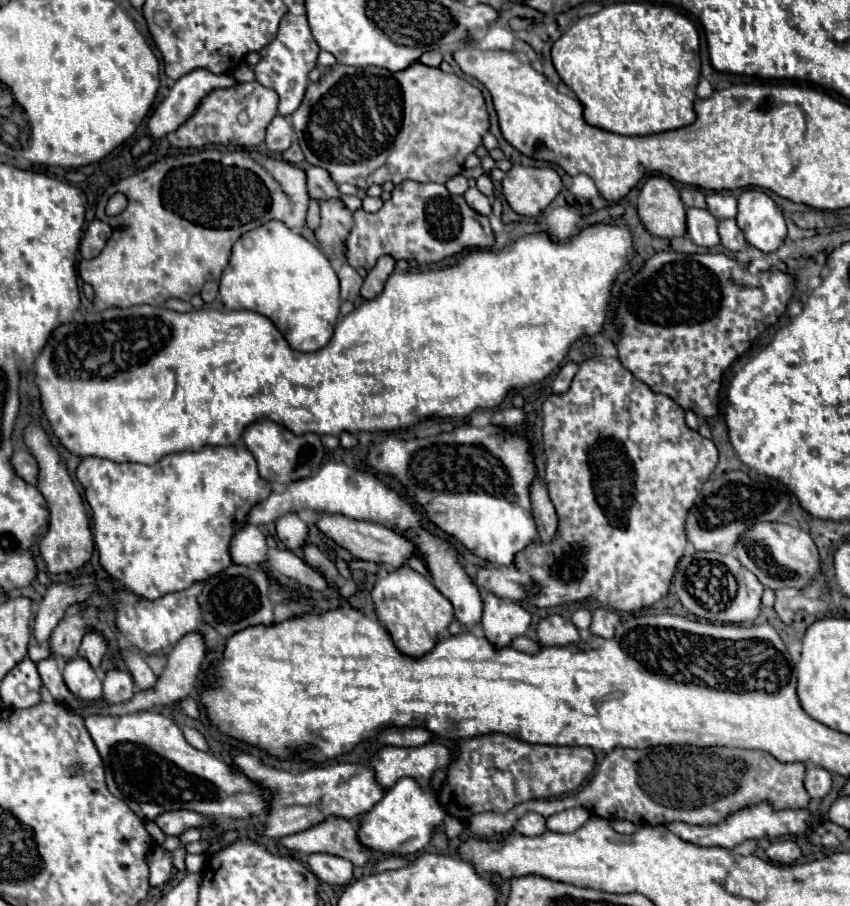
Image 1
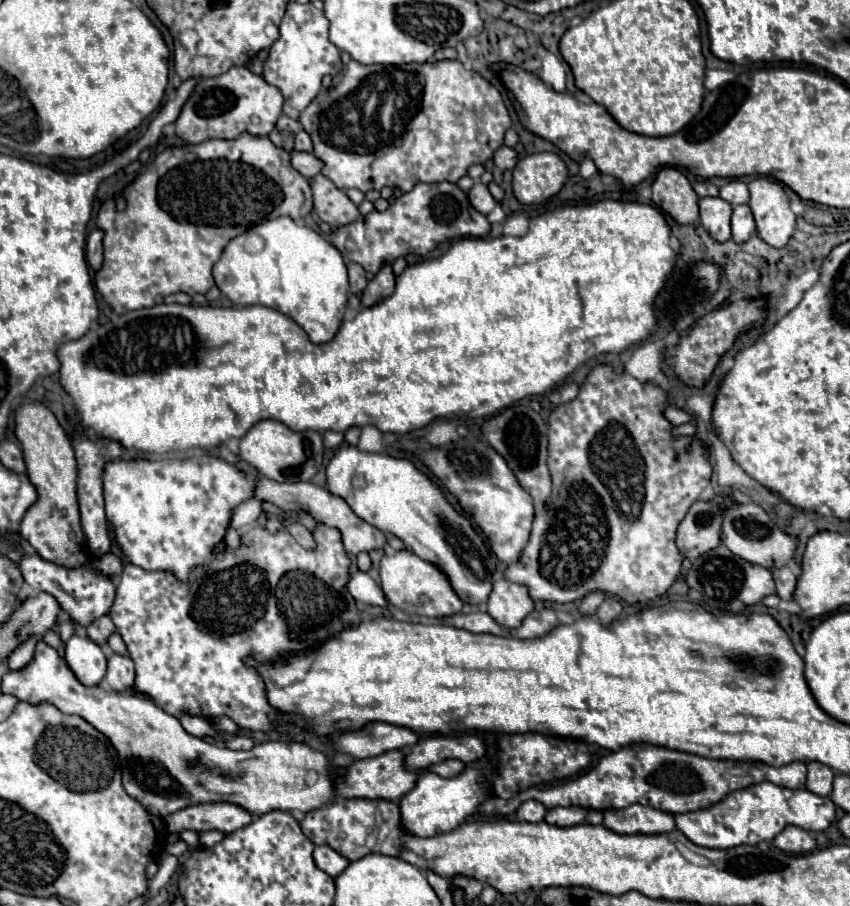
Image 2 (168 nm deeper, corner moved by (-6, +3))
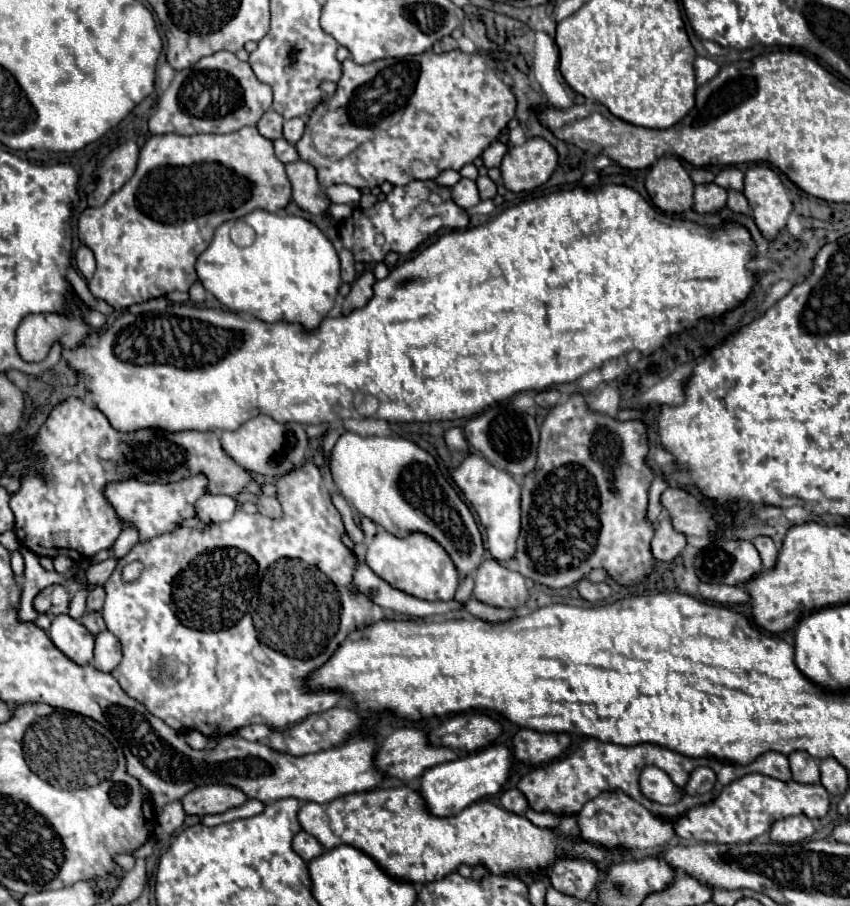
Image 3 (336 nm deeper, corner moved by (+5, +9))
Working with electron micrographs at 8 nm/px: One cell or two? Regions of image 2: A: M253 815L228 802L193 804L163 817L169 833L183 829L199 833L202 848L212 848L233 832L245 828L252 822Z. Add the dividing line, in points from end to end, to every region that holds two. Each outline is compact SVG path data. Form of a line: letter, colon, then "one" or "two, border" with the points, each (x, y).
A: two, border (199, 833), (216, 829), (224, 835)

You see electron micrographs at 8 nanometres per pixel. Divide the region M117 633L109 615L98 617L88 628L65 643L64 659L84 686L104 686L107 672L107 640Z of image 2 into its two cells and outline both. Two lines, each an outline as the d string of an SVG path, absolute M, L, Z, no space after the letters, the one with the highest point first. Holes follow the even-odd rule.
M109 615L98 617L88 628L83 630L87 637L94 641L94 644L106 648L107 640L112 634L117 633L114 622Z
M80 631L65 643L64 659L74 676L84 686L104 686L107 672L105 648L94 644L86 633Z

